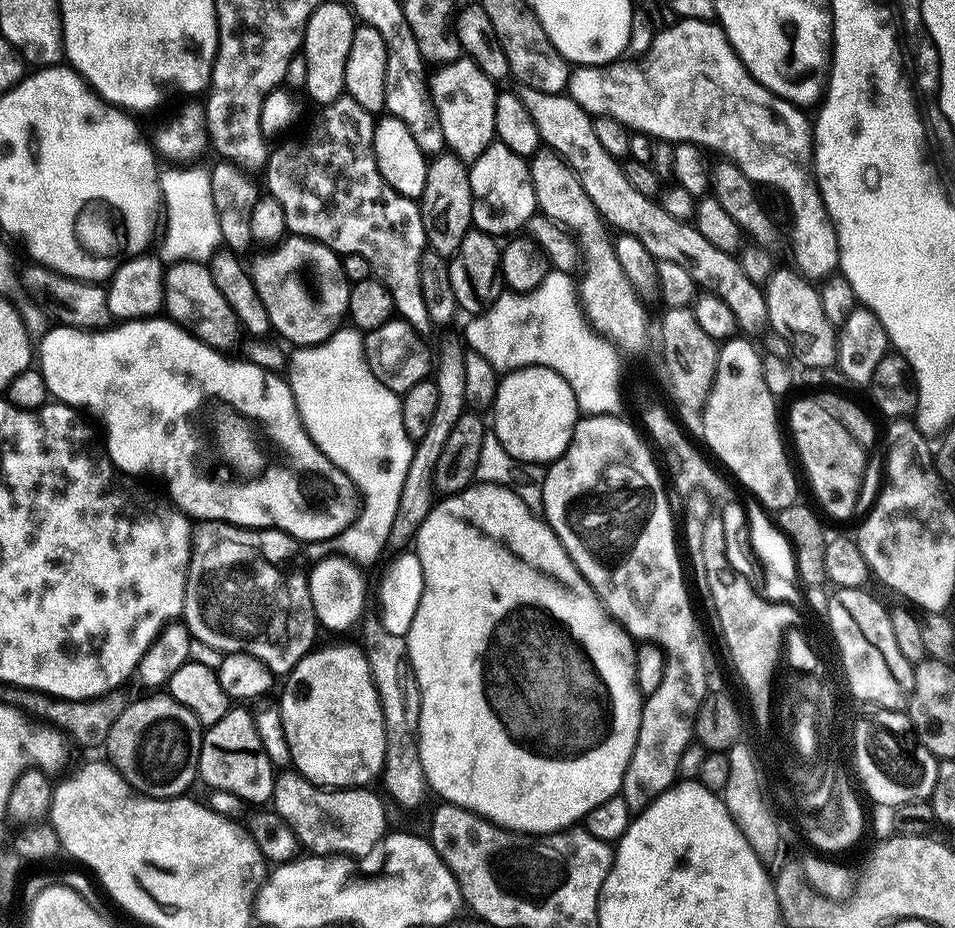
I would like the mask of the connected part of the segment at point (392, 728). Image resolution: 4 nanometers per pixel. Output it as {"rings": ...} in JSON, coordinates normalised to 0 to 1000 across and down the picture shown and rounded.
{"rings":[[[396,666],[384,668],[379,672],[379,697],[383,705],[383,713],[387,718],[390,734],[396,744],[400,774],[404,782],[404,817],[400,842],[402,841],[402,849],[406,852],[407,863],[410,861],[419,871],[436,871],[443,864],[444,857],[449,857],[450,850],[446,834],[442,830],[438,804],[440,745],[431,726],[431,718],[427,713],[427,692],[424,686],[404,680]]]}

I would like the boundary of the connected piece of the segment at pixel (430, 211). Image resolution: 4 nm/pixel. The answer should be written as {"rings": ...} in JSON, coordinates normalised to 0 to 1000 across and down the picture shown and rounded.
{"rings":[[[470,162],[453,167],[448,173],[446,200],[438,212],[448,267],[466,278],[477,273],[480,265],[484,265],[484,256],[488,256],[494,246],[494,206],[490,183],[491,178]]]}

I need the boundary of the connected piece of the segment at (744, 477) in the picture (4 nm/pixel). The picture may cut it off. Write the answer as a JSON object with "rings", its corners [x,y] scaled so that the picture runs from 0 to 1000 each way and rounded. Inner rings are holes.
{"rings":[[[779,362],[763,363],[755,370],[749,407],[737,438],[735,467],[742,485],[792,533],[788,536],[801,548],[816,550],[835,542],[834,513],[821,488],[818,454],[813,454],[815,431],[802,417],[797,397],[799,385],[788,371]]]}

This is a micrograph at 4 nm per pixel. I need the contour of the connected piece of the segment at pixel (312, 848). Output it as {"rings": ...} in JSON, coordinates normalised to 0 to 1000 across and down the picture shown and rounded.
{"rings":[[[297,830],[290,835],[285,852],[284,870],[308,894],[311,906],[318,909],[324,919],[339,923],[385,922],[397,915],[398,906],[404,900],[406,875],[402,872],[403,863],[390,855],[388,848],[362,849],[359,851],[345,851],[334,845],[326,845],[318,836],[309,830]]]}

